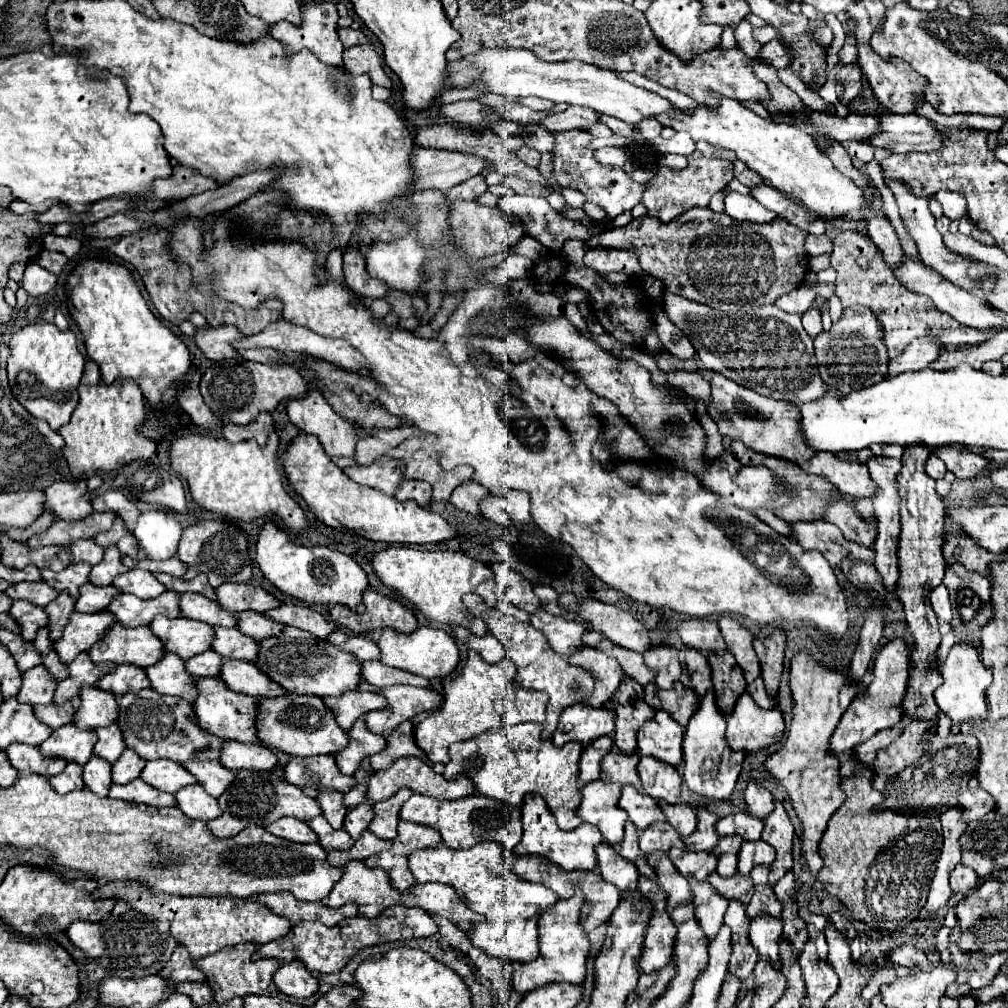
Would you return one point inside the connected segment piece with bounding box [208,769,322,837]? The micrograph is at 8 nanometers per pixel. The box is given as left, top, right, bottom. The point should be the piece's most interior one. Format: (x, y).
(259, 798)

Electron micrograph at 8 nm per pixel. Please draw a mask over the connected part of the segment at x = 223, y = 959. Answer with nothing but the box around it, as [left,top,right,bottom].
[194,943,280,1003]

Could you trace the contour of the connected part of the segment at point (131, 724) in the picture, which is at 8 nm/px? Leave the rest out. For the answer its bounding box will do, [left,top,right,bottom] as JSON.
[118,689,222,763]

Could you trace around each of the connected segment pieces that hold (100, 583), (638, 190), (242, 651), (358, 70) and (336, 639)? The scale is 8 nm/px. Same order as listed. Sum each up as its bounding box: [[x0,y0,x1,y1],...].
[[90,547,128,587],[554,129,644,219],[212,627,258,661],[344,45,392,87],[328,629,380,661]]

